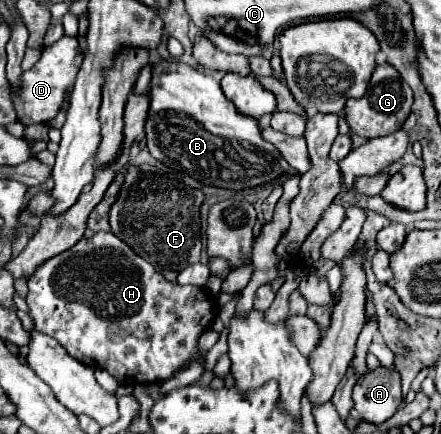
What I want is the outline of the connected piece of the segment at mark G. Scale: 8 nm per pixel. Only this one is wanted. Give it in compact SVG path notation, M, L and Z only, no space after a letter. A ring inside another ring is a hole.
M378 65L370 85L360 99L348 99L346 103L346 119L350 125L350 131L356 135L362 135L366 139L382 137L392 131L398 131L402 123L406 121L412 105L412 89L400 79L400 75L390 65Z

